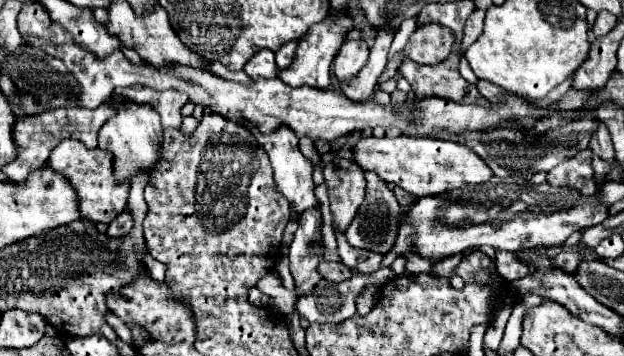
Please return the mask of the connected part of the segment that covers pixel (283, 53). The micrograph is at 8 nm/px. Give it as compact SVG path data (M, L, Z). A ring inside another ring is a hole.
M290 41L288 45L282 45L280 51L276 51L276 65L278 65L278 69L286 69L292 63L292 57L296 53L296 45L298 45L298 41Z

